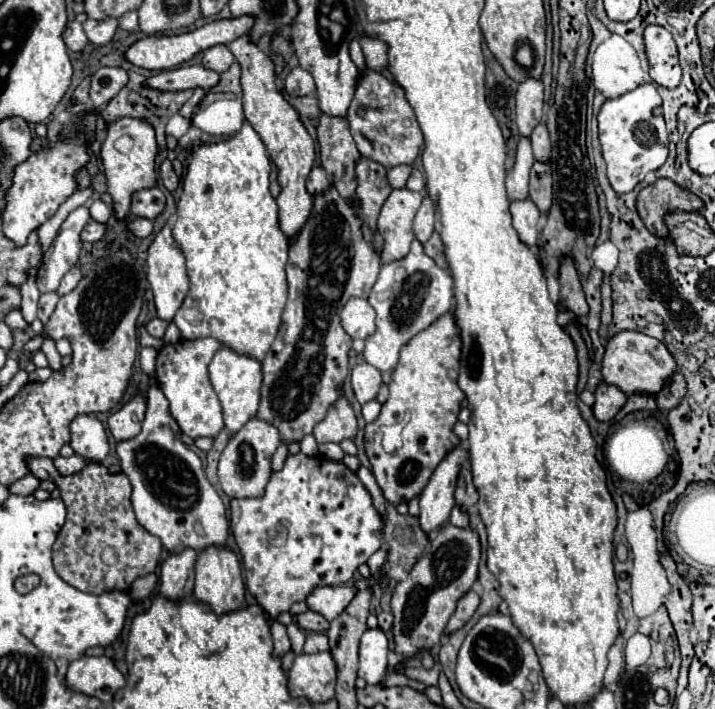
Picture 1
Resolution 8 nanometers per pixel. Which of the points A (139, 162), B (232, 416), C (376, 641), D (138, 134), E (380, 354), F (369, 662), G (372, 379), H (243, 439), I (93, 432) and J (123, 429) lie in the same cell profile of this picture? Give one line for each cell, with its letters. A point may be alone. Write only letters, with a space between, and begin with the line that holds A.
A D
B
C F
E
G
H
I
J

